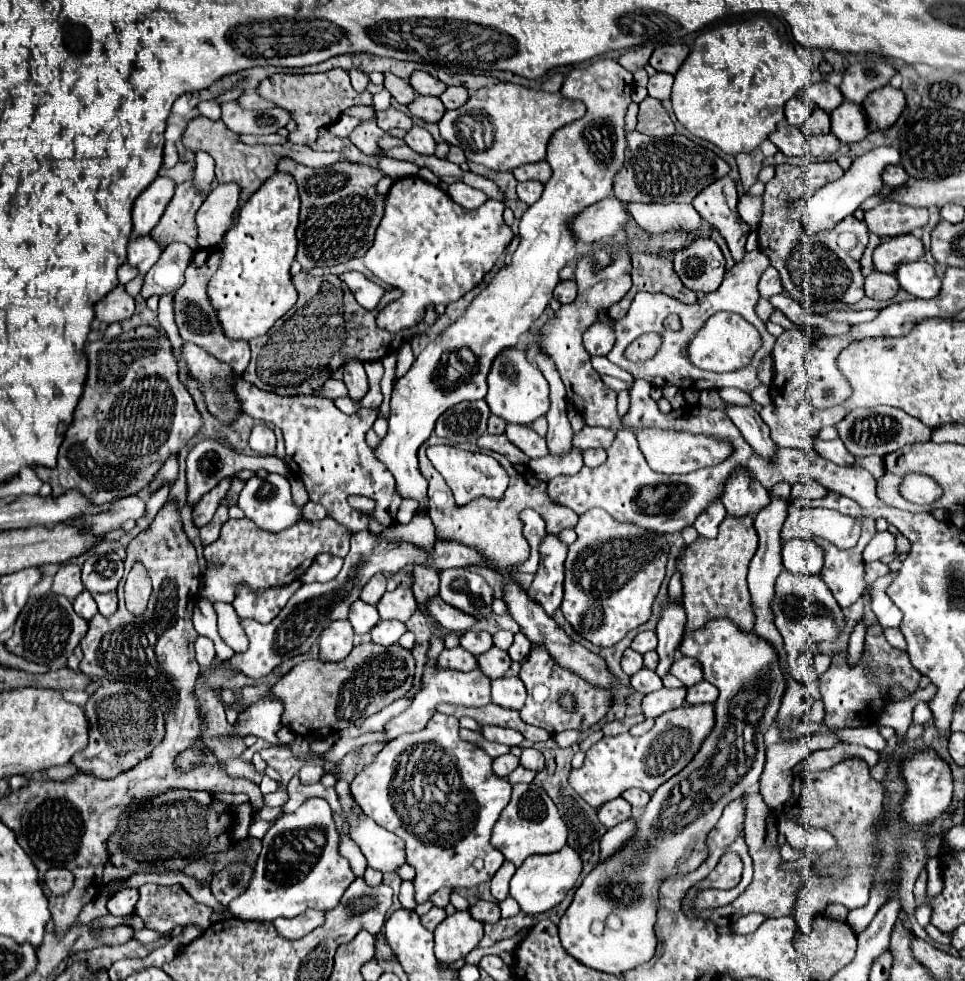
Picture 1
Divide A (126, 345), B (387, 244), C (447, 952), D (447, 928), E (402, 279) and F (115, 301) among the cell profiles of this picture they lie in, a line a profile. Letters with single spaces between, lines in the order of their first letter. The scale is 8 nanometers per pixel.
A
B E
C D
F

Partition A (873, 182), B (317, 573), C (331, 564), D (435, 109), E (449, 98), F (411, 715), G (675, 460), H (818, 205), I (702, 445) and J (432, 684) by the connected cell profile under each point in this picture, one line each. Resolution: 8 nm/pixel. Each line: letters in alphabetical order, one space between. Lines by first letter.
A H
B C
D
E
F J
G I

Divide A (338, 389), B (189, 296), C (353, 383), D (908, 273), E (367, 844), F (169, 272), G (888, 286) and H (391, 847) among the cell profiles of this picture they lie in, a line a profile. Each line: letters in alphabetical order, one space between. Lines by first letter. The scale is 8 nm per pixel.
A
B
C
D
E H
F
G

